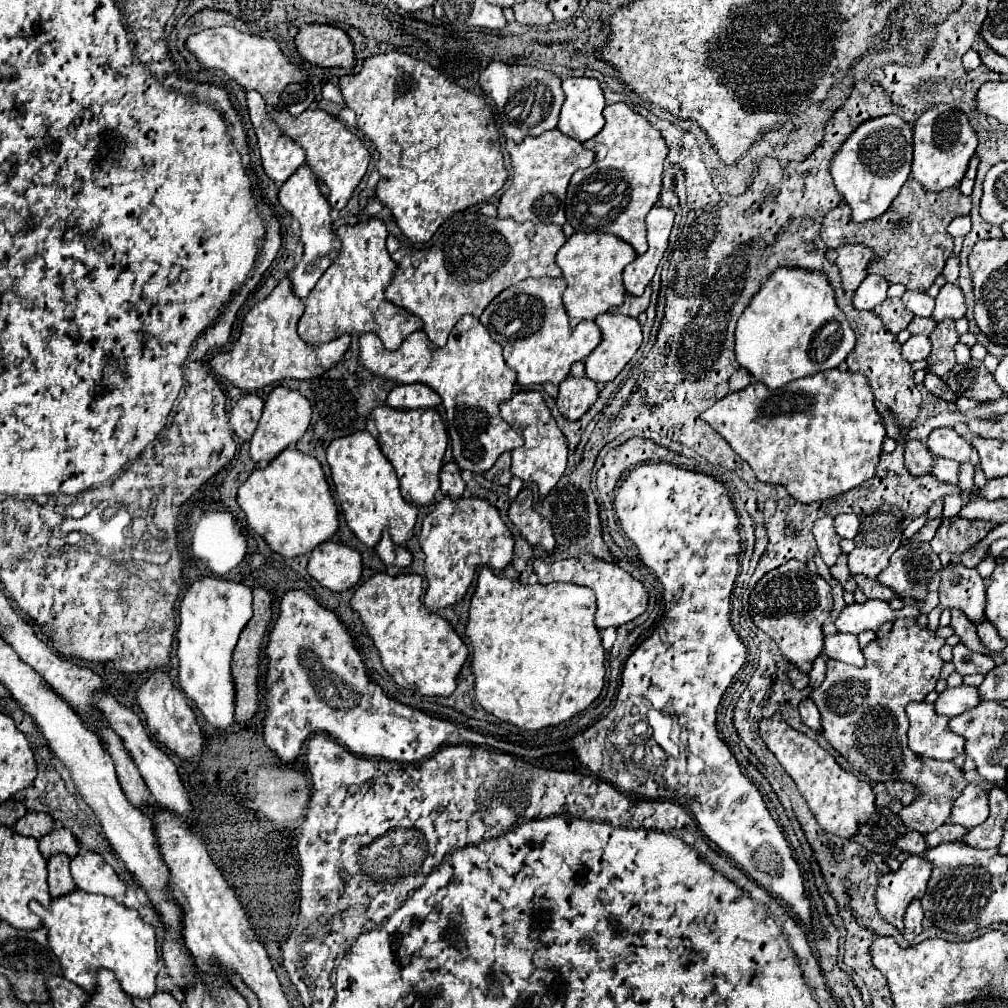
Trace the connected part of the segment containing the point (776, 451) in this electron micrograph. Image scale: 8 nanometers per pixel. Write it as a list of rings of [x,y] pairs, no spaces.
[[[828,369],[816,375],[790,381],[786,387],[770,391],[764,383],[754,381],[746,389],[728,393],[702,413],[728,445],[752,467],[756,477],[770,485],[782,485],[800,503],[814,503],[846,493],[866,479],[874,477],[886,437],[882,417],[874,407],[874,395],[864,375]]]

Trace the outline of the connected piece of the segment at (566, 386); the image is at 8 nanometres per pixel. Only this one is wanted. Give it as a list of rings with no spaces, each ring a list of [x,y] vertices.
[[[582,361],[574,363],[570,375],[560,383],[560,395],[556,399],[560,413],[566,419],[576,421],[594,405],[596,399],[598,399],[598,387],[592,379],[586,377],[584,363]]]

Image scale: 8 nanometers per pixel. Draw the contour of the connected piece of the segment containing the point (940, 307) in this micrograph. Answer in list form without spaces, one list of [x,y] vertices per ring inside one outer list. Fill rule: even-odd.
[[[946,283],[936,297],[936,307],[932,317],[936,321],[942,321],[946,317],[960,319],[964,317],[964,313],[966,313],[966,301],[964,301],[962,289],[956,283]]]

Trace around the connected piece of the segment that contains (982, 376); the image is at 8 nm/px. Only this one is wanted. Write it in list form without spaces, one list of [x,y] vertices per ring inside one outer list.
[[[970,359],[964,365],[954,365],[946,383],[958,397],[976,399],[982,403],[1002,397],[1002,389],[998,387],[994,375],[984,367],[982,361],[976,359]]]

